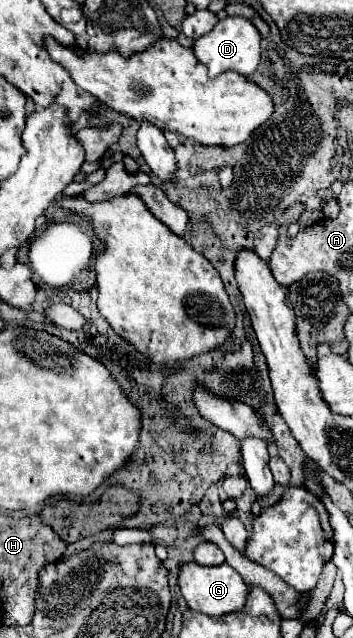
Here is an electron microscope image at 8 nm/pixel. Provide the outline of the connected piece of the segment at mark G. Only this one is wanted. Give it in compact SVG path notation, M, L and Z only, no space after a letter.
M195 561L185 563L179 573L179 587L191 609L205 615L215 615L215 617L243 609L249 593L249 587L245 585L245 581L227 563L215 565L215 567L203 567L203 565L197 565Z

